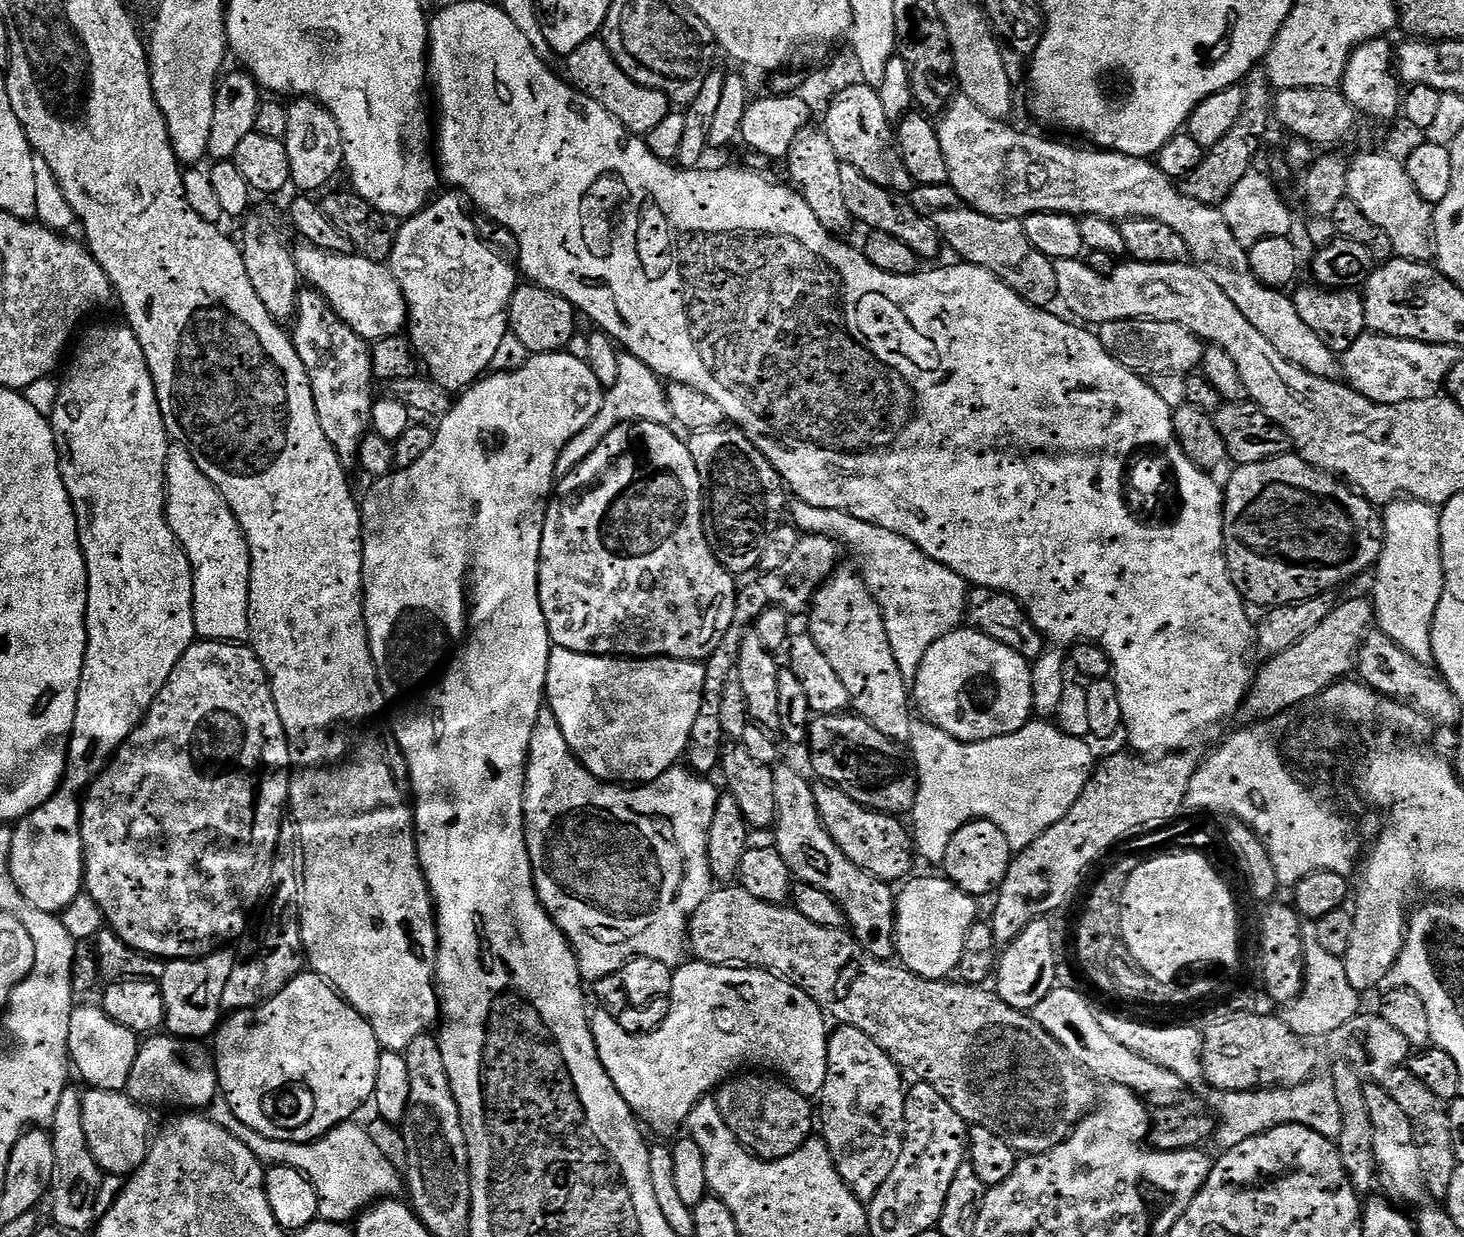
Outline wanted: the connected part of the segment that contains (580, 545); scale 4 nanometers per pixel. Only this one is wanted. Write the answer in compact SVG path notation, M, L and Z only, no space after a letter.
M638 422L619 424L570 474L559 477L554 491L544 509L540 569L538 570L538 598L542 614L546 618L548 636L557 648L565 648L587 656L618 656L621 658L651 658L665 656L671 660L707 661L710 654L722 642L722 638L737 623L737 577L721 566L710 550L704 533L704 487L690 458L690 450L683 439L679 440L667 424Z

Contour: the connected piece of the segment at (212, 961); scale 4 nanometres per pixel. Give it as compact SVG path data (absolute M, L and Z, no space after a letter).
M217 950L198 960L174 960L166 963L166 974L158 981L164 999L164 1028L174 1037L200 1042L203 1036L211 1037L222 1020L222 990L230 979L230 970L236 965L236 953Z

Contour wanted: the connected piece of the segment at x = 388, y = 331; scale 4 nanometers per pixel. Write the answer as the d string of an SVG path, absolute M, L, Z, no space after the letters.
M300 242L295 245L294 255L296 269L300 271L301 281L309 289L318 291L322 298L326 298L328 305L338 314L338 318L354 330L366 342L375 342L382 338L399 336L405 331L408 319L408 307L404 302L404 295L394 278L391 267L379 260L371 260L359 254L344 255L342 253L328 252L326 249L316 248L314 245Z

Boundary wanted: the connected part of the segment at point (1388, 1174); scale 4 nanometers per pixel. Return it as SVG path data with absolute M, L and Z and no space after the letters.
M1368 1082L1364 1085L1366 1094L1366 1107L1370 1113L1370 1122L1374 1130L1374 1154L1376 1155L1376 1167L1378 1180L1386 1193L1387 1199L1399 1202L1401 1205L1412 1203L1424 1188L1422 1178L1422 1162L1418 1158L1418 1146L1412 1138L1412 1123L1398 1102L1388 1096L1387 1090L1379 1083Z

